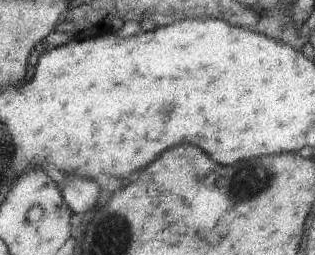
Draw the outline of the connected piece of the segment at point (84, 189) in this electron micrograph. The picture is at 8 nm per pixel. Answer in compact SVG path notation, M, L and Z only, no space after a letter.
M65 174L63 197L66 204L74 214L83 214L85 218L90 216L88 208L96 202L98 188L92 180L80 178L71 174Z

